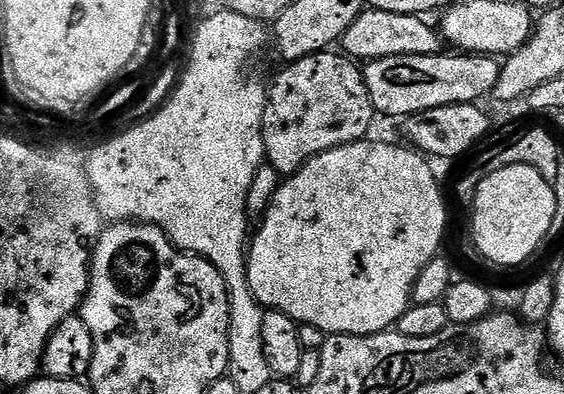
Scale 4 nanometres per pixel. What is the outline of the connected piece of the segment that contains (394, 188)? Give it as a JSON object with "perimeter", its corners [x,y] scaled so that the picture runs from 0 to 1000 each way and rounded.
{"perimeter":[[[663,350],[633,355],[626,365],[610,365],[566,388],[543,411],[528,437],[500,454],[491,475],[484,510],[466,543],[470,558],[456,591],[447,591],[445,617],[438,629],[438,678],[441,683],[441,731],[456,769],[470,787],[505,792],[528,825],[566,827],[583,853],[656,853],[688,843],[715,807],[729,777],[732,731],[746,688],[784,637],[782,617],[789,609],[789,576],[796,569],[796,538],[789,530],[789,497],[775,470],[775,447],[761,429],[762,409],[730,373],[709,376],[704,365],[674,365]]]}

